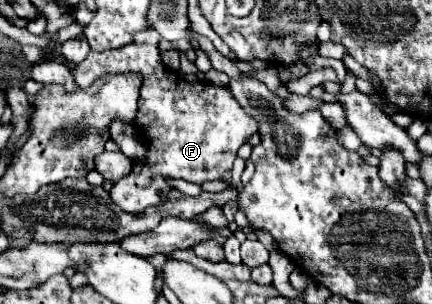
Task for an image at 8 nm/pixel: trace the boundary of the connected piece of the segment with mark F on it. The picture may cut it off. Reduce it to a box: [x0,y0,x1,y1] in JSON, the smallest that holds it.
[73,29,259,215]

